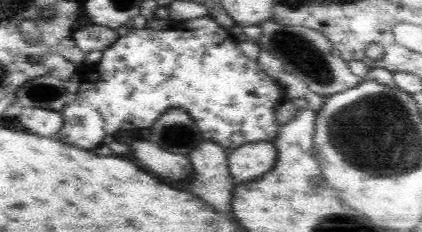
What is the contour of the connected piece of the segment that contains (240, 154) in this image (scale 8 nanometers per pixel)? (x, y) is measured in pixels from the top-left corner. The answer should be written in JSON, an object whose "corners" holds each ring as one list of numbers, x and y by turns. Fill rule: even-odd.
{"corners":[[270,141,247,143,229,150,229,173,237,184,259,179,276,165,278,152]]}

